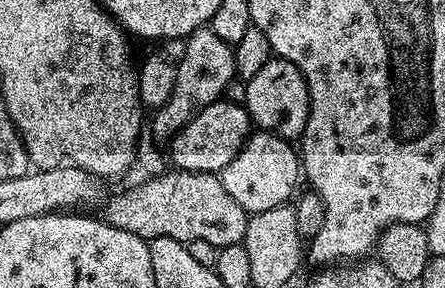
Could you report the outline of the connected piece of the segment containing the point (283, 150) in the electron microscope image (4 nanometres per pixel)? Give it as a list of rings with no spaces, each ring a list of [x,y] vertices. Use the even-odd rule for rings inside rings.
[[[256,132],[244,143],[238,156],[234,156],[234,160],[230,160],[230,164],[226,164],[226,168],[219,171],[218,177],[226,192],[230,192],[230,196],[234,196],[234,200],[238,200],[238,204],[242,204],[242,208],[247,210],[249,215],[253,215],[283,206],[297,193],[296,181],[301,181],[302,163],[297,147],[289,139],[271,132]]]

